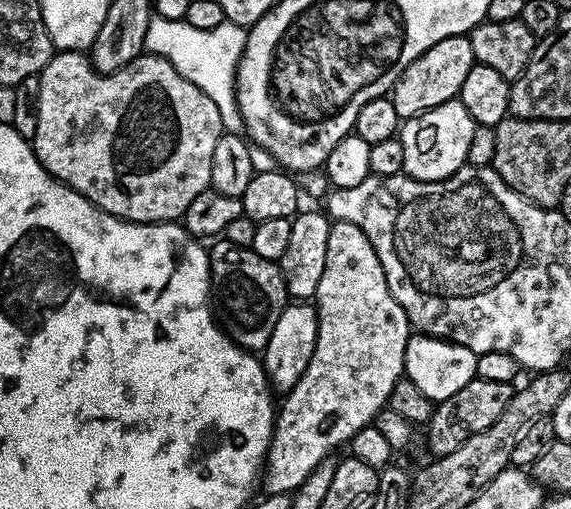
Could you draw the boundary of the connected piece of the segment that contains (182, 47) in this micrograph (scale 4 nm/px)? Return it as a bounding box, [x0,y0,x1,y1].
[161,19,247,134]

